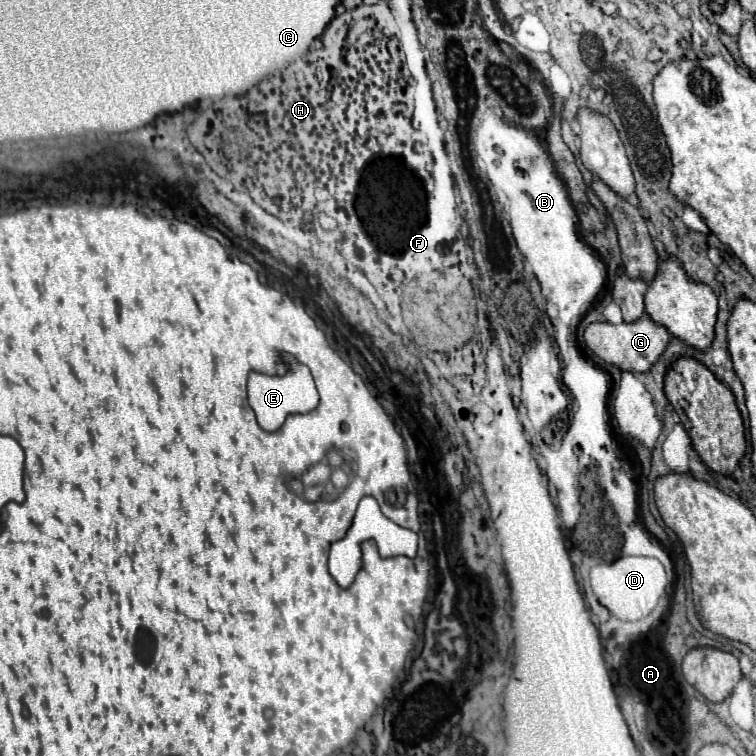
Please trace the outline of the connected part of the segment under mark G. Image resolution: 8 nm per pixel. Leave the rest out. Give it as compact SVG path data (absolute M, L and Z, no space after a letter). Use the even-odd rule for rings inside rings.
M648 314L638 318L636 322L620 322L620 324L594 322L584 330L584 342L598 358L618 366L620 370L630 370L630 372L648 372L650 366L664 352L668 340L670 334L666 332L666 328L660 326L658 322L652 322Z

